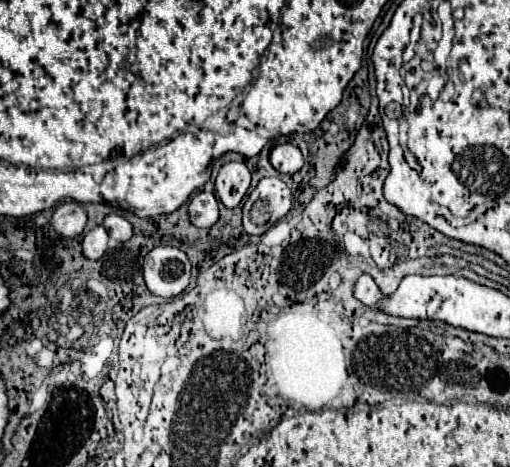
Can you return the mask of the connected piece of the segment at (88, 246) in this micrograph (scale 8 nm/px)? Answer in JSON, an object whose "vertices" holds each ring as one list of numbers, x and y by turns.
{"vertices":[[96,225,94,229,90,229,82,241,82,251,88,259,100,259,106,251,106,243,108,243,108,233,102,225]]}

